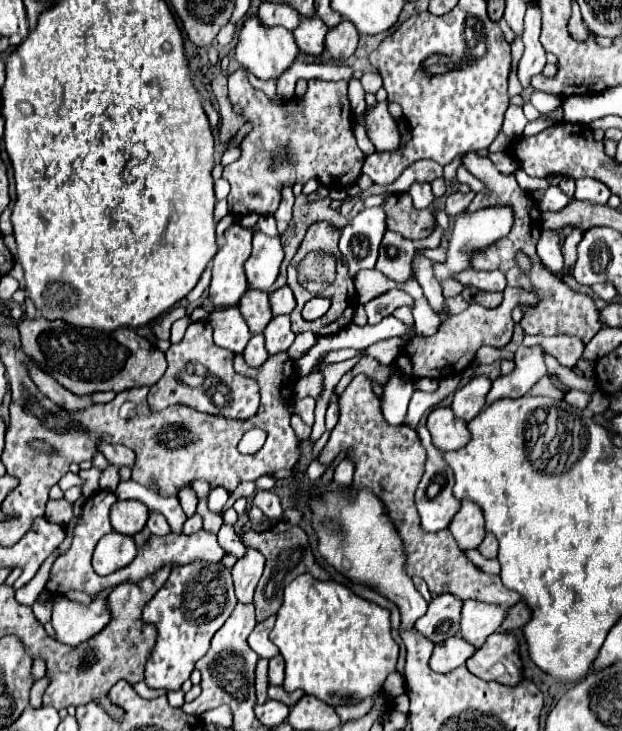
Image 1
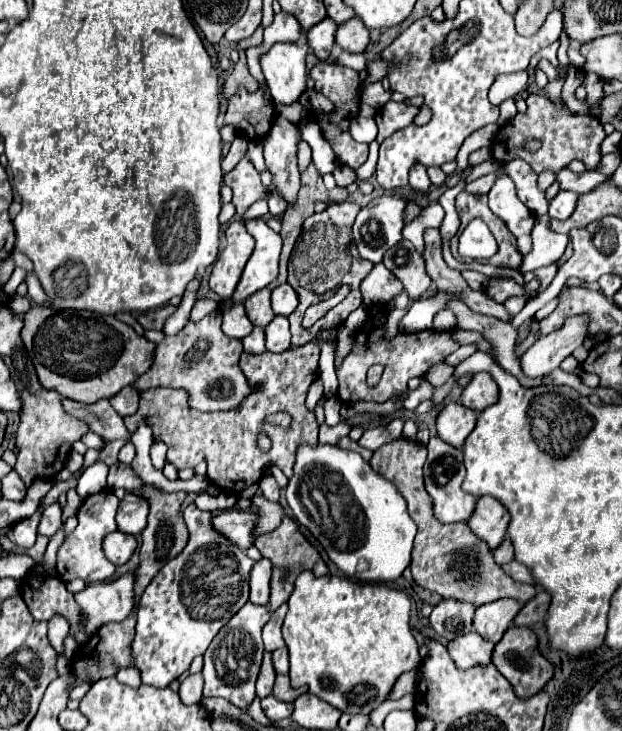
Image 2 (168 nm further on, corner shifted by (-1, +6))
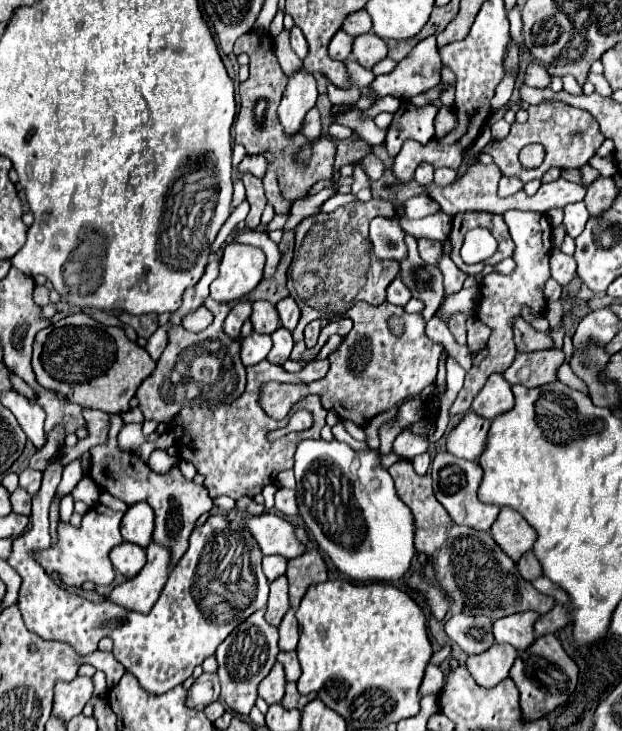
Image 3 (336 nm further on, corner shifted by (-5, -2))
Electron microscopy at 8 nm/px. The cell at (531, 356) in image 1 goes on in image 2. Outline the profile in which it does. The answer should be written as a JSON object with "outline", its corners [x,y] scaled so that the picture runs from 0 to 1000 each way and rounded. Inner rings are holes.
{"outline":[[[918,434],[908,445],[876,461],[867,461],[838,488],[841,510],[850,518],[873,516],[895,505],[944,461],[944,434]]]}

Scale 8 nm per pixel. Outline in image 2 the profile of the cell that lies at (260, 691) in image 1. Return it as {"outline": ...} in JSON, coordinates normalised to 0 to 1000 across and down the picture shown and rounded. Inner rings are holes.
{"outline":[[[436,893],[423,896],[423,910],[420,910],[420,921],[413,929],[413,953],[429,953],[439,945],[439,934],[442,934],[442,915],[436,907]]]}

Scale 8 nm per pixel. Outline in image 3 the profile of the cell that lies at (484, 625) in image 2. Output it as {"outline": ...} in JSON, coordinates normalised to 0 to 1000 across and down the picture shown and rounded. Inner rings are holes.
{"outline":[[[847,836],[847,839],[828,839],[809,847],[799,847],[793,852],[793,869],[799,880],[818,880],[834,891],[844,891],[854,877],[860,877],[860,866],[857,866],[857,855],[860,847],[867,847],[867,841]]]}

